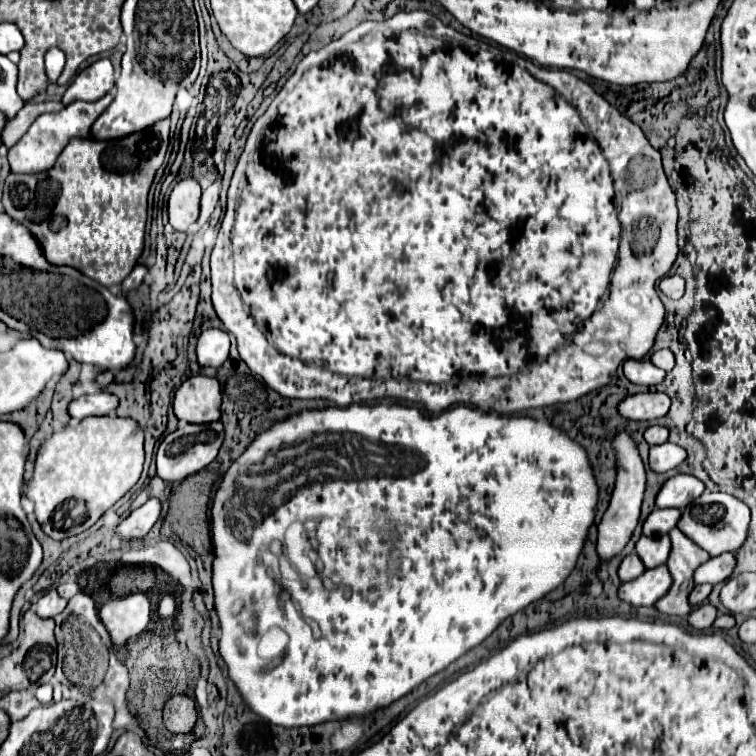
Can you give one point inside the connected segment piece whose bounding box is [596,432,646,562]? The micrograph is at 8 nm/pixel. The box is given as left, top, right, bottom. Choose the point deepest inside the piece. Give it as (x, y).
(617, 525)

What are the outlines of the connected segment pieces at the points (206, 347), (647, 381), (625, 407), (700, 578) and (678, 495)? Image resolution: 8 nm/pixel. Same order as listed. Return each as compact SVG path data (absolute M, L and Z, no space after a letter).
M210 328L200 334L196 346L200 366L218 368L228 360L228 352L230 352L230 336L224 330Z
M642 358L642 360L626 360L624 362L624 374L630 382L634 384L644 384L644 386L652 386L652 384L660 384L666 376L664 370L656 368L650 358Z
M640 392L640 394L632 394L626 396L618 410L620 416L628 418L628 420L656 420L666 416L670 408L670 398L662 392Z
M724 552L716 558L710 558L708 562L704 562L696 574L694 574L694 582L696 584L718 584L718 582L724 582L732 576L732 570L734 570L734 554L730 552Z
M676 474L664 482L656 496L658 508L680 508L684 510L704 492L704 484L690 474Z

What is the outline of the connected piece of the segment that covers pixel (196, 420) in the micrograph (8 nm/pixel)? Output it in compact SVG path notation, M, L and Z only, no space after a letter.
M192 376L176 390L174 414L190 424L210 424L220 420L222 390L216 378Z

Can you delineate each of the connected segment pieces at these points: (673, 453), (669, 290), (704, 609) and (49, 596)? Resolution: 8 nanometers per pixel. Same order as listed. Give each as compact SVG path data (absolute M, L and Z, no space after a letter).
M658 444L650 448L650 468L654 472L668 472L686 460L686 450L676 444Z
M664 276L664 278L660 280L660 290L662 290L666 296L678 300L678 298L684 296L684 278L682 278L682 276Z
M700 604L688 614L688 622L690 622L690 626L694 626L698 630L704 630L704 628L712 626L716 616L718 616L718 612L712 604Z
M50 588L38 602L36 602L36 614L40 618L54 618L56 614L60 614L66 606L66 600L58 596L56 588Z

